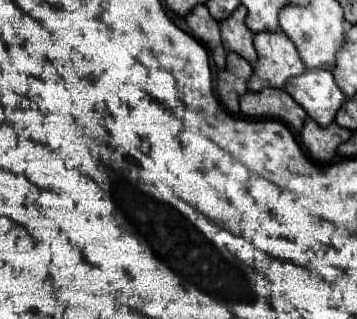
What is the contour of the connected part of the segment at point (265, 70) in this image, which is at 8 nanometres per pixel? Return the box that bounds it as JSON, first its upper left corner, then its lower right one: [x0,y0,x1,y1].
[248,32,306,92]

